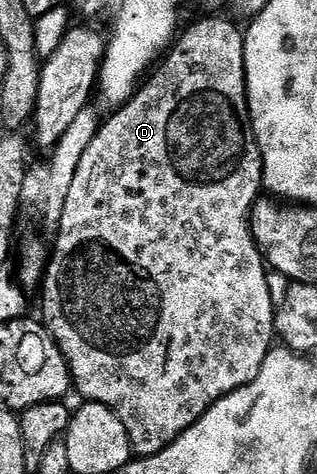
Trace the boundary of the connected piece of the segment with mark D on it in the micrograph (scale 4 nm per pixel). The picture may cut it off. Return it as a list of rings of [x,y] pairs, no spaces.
[[[213,16],[210,20],[201,20],[198,24],[191,25],[185,33],[183,32],[176,37],[171,51],[164,57],[164,60],[166,59],[165,65],[157,73],[154,71],[144,81],[146,84],[142,83],[137,91],[134,92],[132,98],[112,113],[113,117],[106,124],[104,121],[98,127],[95,138],[91,138],[90,144],[83,150],[83,156],[79,159],[78,168],[75,170],[71,188],[67,193],[62,220],[55,228],[57,245],[54,246],[53,252],[51,248],[51,255],[47,260],[47,271],[43,277],[43,289],[45,288],[45,293],[41,296],[42,314],[40,313],[40,315],[43,317],[45,327],[49,330],[50,337],[61,347],[61,353],[65,355],[65,360],[69,364],[71,384],[75,392],[78,392],[81,396],[85,396],[81,398],[84,398],[86,401],[94,404],[105,404],[112,412],[116,412],[119,422],[123,422],[123,426],[129,435],[130,449],[141,458],[159,454],[164,448],[174,444],[212,404],[219,402],[224,396],[231,395],[235,390],[242,388],[244,384],[250,384],[259,374],[259,370],[263,366],[263,358],[267,358],[269,349],[274,347],[275,344],[275,298],[269,289],[270,273],[267,271],[267,261],[262,256],[261,249],[253,241],[253,229],[249,226],[249,214],[253,206],[253,201],[258,199],[263,192],[263,177],[261,175],[261,151],[257,145],[257,139],[253,136],[253,128],[249,125],[249,103],[245,97],[245,33],[240,27],[237,29],[231,21],[224,20],[221,16]]]

